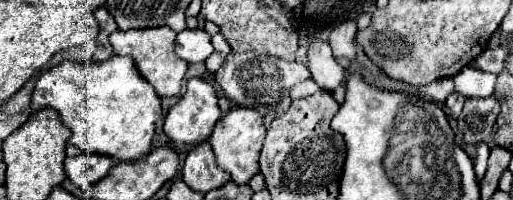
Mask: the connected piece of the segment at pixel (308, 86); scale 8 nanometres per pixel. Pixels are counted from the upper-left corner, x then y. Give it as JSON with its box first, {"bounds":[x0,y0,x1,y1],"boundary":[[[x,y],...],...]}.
{"bounds":[292,78,320,98],"boundary":[[[310,78],[310,80],[302,82],[300,86],[296,86],[296,88],[292,90],[292,94],[294,94],[294,98],[302,98],[302,96],[310,96],[310,94],[314,94],[314,92],[318,92],[318,90],[320,90],[320,86]]]}

